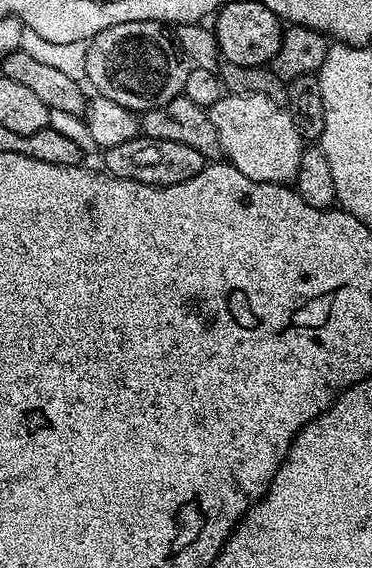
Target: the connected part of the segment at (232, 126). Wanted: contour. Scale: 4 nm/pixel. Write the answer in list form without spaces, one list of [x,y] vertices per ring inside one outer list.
[[[225,94],[213,107],[207,108],[208,119],[216,130],[216,142],[220,145],[223,158],[246,177],[259,183],[291,184],[298,173],[298,161],[305,144],[298,128],[294,125],[292,115],[287,109],[278,106],[265,95]]]

